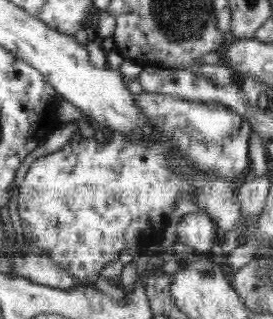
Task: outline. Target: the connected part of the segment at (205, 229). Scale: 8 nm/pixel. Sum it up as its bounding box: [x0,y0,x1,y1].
[176,213,215,255]

